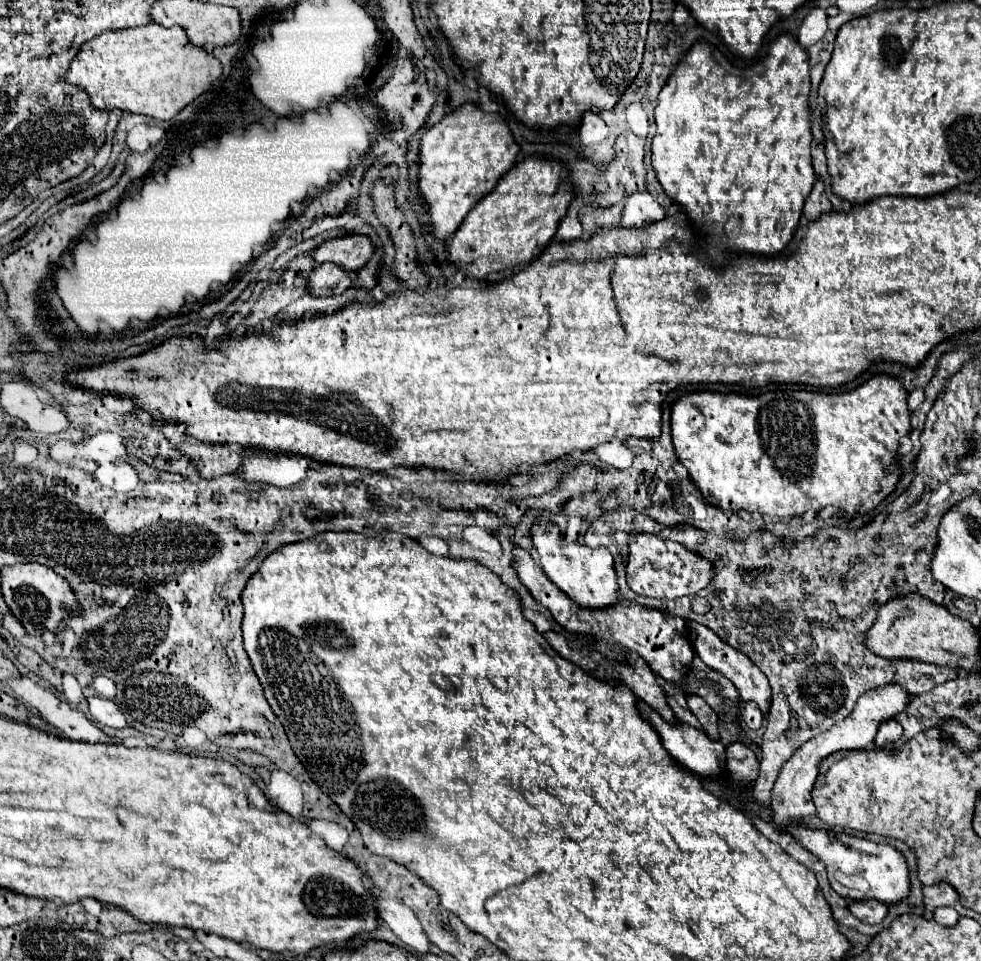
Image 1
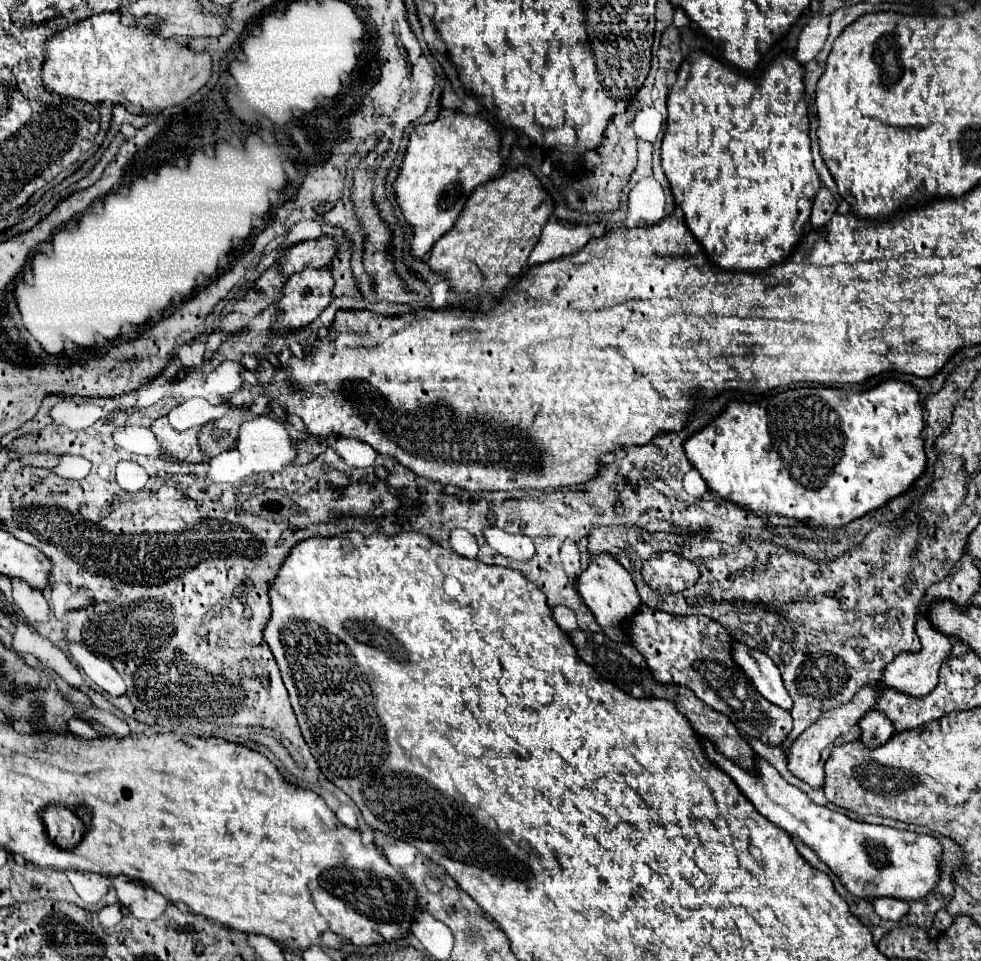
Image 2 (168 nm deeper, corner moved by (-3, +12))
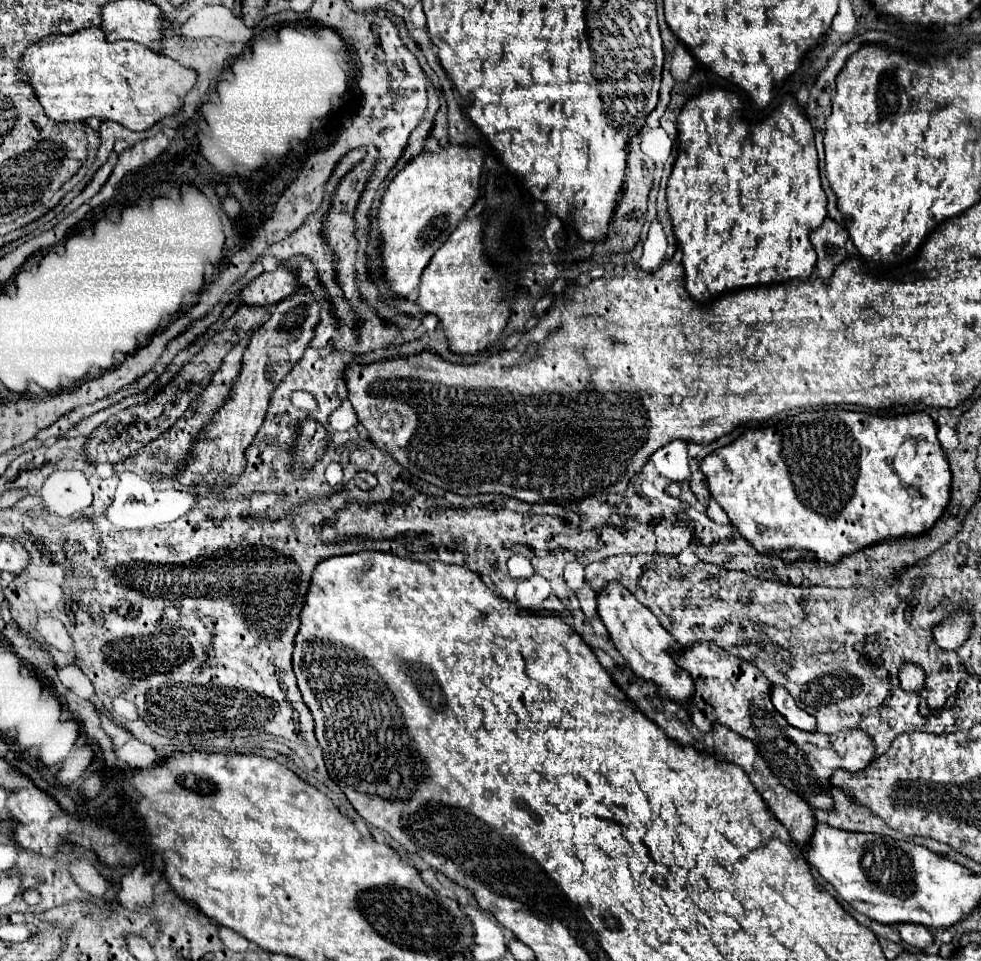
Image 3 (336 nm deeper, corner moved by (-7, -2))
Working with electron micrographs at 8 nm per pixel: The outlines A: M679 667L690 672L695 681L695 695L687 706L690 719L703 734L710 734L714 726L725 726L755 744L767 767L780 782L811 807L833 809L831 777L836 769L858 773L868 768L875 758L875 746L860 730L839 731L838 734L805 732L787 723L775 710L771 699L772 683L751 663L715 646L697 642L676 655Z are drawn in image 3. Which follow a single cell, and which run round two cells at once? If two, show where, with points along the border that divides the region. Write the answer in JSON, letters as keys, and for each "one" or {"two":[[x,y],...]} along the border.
{"A":"one"}

